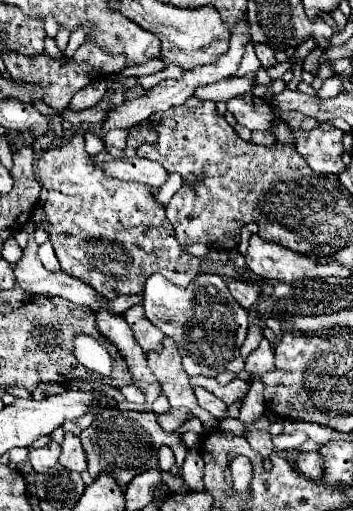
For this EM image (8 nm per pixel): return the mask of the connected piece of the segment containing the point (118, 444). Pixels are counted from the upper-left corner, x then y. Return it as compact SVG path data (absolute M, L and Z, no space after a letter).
M108 409L102 419L96 419L88 429L82 431L82 445L88 455L88 473L92 479L100 477L100 473L108 473L114 477L116 485L122 489L140 473L148 469L156 469L156 443L166 443L176 453L176 461L182 465L186 457L186 447L178 433L166 433L154 413L136 413L136 411L120 411Z

